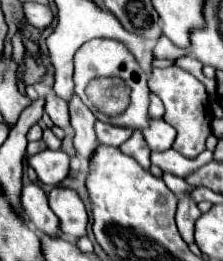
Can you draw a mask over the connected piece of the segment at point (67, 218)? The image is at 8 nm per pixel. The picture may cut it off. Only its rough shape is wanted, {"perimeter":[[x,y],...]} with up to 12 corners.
{"perimeter":[[53,188],[49,206],[59,230],[77,240],[87,234],[87,212],[69,188]]}

